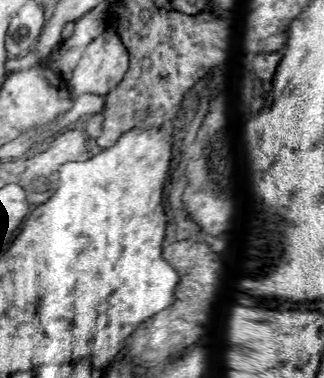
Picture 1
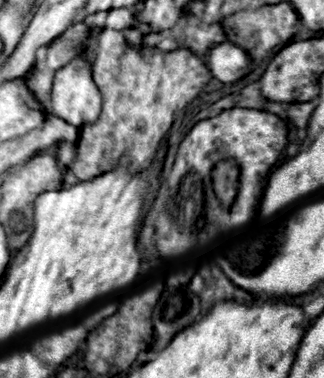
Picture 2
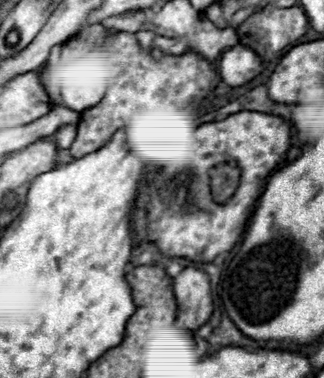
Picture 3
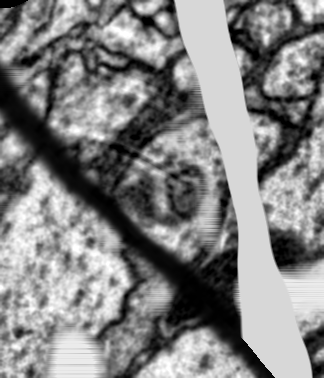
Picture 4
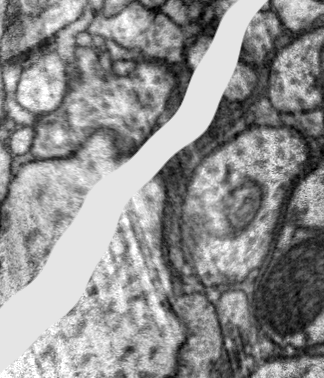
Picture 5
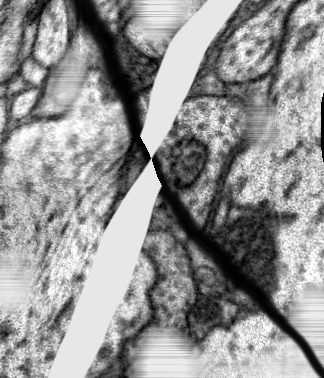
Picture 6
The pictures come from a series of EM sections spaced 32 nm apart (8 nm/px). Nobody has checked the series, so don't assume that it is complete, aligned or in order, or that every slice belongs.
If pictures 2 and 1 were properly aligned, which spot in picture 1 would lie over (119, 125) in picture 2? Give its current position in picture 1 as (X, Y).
(143, 76)

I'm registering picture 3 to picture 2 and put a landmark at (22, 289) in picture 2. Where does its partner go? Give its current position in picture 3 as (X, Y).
(8, 261)

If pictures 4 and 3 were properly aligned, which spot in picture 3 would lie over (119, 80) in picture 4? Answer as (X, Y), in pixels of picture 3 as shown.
(171, 67)

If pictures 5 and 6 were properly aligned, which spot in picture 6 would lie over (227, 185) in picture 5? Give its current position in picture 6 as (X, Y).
(174, 136)

